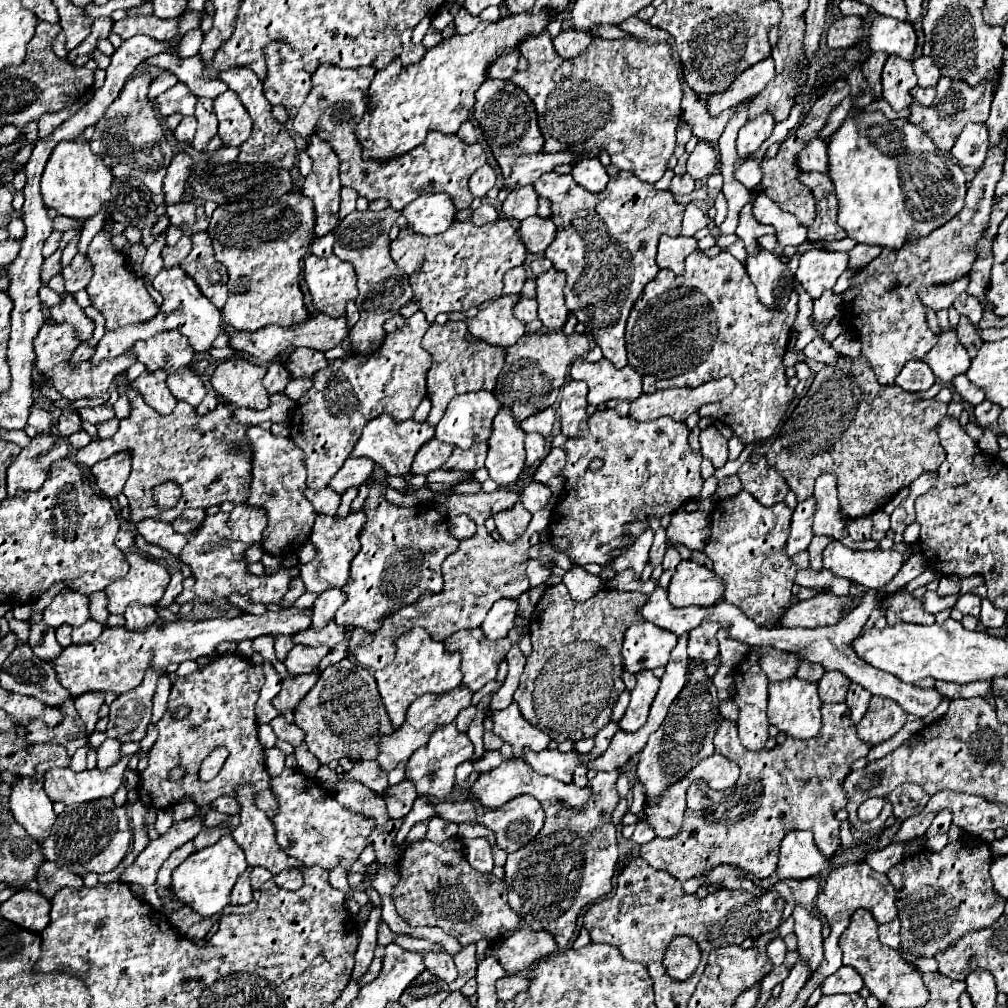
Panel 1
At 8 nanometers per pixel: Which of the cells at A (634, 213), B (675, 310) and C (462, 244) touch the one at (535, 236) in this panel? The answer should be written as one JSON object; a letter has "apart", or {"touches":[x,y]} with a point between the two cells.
{"A":{"touches":[549,245]},"B":"apart","C":{"touches":[522,241]}}

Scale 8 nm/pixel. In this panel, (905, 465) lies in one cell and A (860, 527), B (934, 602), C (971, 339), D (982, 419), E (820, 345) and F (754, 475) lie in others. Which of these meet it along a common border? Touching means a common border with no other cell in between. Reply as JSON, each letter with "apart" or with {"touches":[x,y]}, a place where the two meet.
{"A":{"touches":[859,517]},"B":"apart","C":"apart","D":"apart","E":{"touches":[833,363]},"F":{"touches":[777,472]}}

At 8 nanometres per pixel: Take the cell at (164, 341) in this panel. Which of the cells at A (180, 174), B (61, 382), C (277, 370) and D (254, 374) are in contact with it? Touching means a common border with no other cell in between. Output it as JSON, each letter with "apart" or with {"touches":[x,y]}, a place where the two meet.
{"A":"apart","B":{"touches":[135,354]},"C":"apart","D":"apart"}

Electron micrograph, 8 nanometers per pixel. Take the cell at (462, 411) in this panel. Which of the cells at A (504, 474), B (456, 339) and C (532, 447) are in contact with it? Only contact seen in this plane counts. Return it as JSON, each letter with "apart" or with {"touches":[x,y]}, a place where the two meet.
{"A":{"touches":[491,424]},"B":{"touches":[459,395]},"C":"apart"}

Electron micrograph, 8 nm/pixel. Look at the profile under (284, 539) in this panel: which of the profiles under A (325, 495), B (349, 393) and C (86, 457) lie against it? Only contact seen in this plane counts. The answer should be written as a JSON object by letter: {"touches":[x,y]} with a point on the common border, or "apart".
{"A":{"touches":[310,502]},"B":{"touches":[301,458]},"C":{"touches":[249,463]}}

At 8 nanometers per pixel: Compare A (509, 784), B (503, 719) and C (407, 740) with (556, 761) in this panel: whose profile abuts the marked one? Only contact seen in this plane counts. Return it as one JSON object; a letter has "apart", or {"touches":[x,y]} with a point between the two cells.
{"A":{"touches":[541,773]},"B":{"touches":[531,750]},"C":"apart"}

